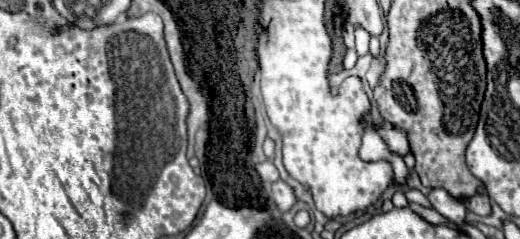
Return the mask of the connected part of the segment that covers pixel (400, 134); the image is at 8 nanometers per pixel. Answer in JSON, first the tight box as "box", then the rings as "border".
{"box":[378,127,410,155],"border":[[[388,127],[388,129],[380,129],[378,133],[384,137],[386,145],[388,145],[394,153],[398,153],[398,155],[406,155],[406,153],[410,153],[408,137],[406,137],[404,131],[394,129],[394,127]]]}

